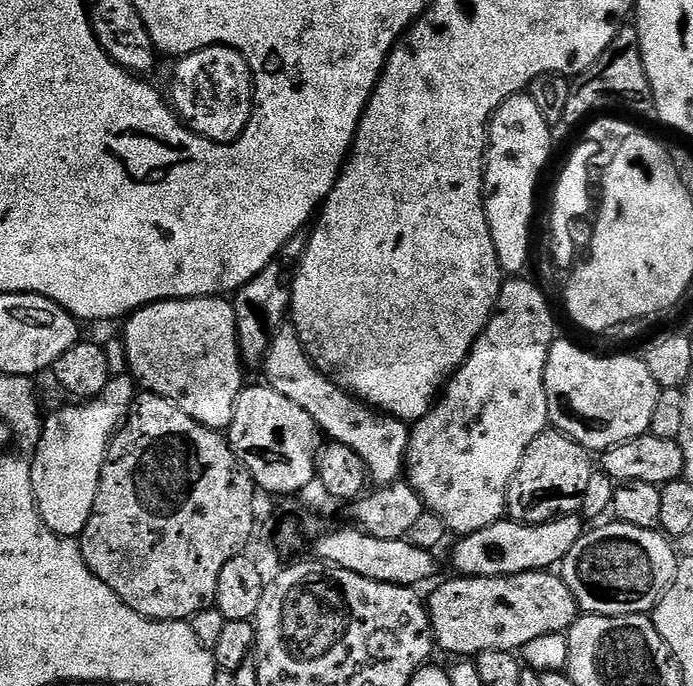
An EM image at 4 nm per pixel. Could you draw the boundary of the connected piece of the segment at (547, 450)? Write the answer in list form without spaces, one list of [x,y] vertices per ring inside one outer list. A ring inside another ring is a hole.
[[[546,430],[526,450],[518,470],[508,487],[507,515],[518,524],[545,524],[559,516],[580,512],[586,485],[594,470],[593,457],[587,448],[574,442],[563,432]]]

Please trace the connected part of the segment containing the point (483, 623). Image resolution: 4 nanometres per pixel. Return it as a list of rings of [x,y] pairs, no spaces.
[[[551,571],[523,572],[513,576],[460,576],[440,584],[427,597],[428,618],[432,623],[432,635],[437,649],[440,648],[452,658],[475,658],[486,650],[516,652],[534,638],[555,632],[567,633],[578,615],[574,594],[565,586],[559,575]]]

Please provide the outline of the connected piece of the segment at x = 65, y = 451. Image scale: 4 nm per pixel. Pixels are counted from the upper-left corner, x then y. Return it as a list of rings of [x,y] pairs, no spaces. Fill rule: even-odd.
[[[113,375],[106,390],[87,402],[72,402],[69,408],[47,413],[35,441],[36,453],[30,456],[32,489],[42,522],[54,534],[79,538],[94,510],[100,475],[108,454],[108,444],[92,444],[92,436],[111,438],[128,419],[128,412],[138,395],[138,385],[131,375]]]

